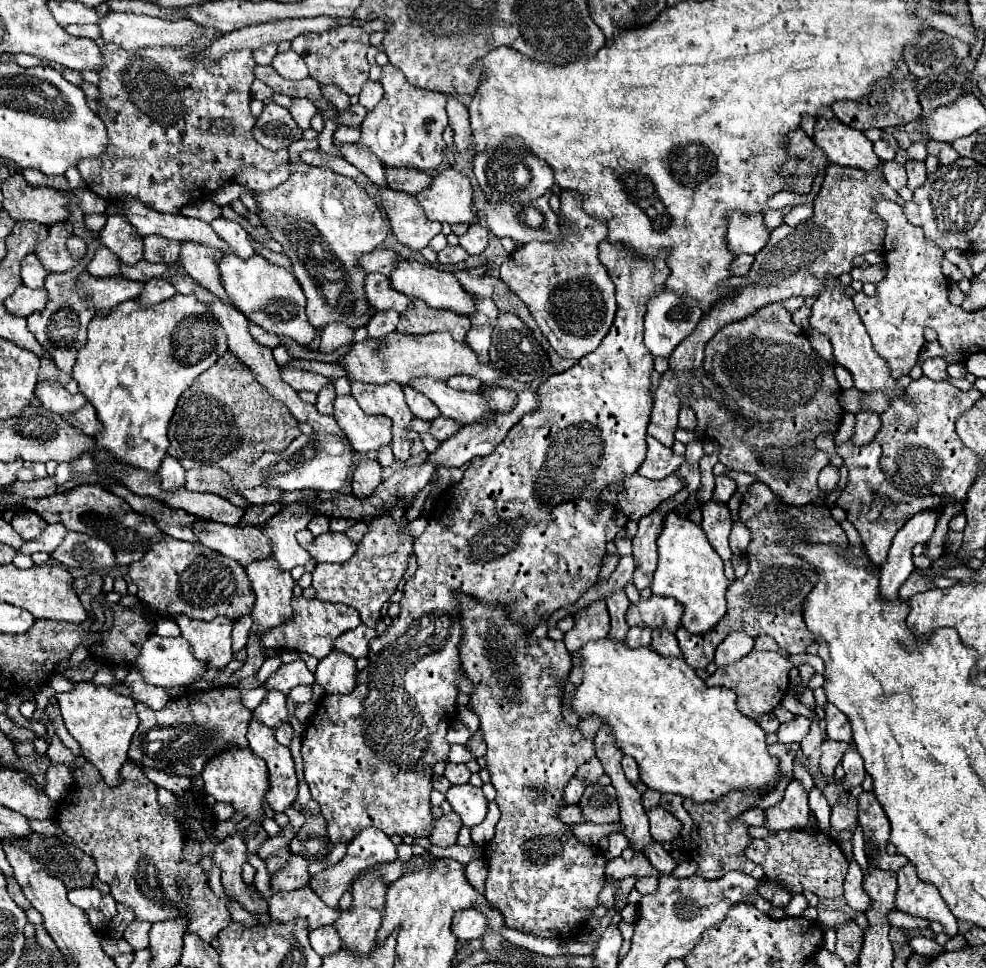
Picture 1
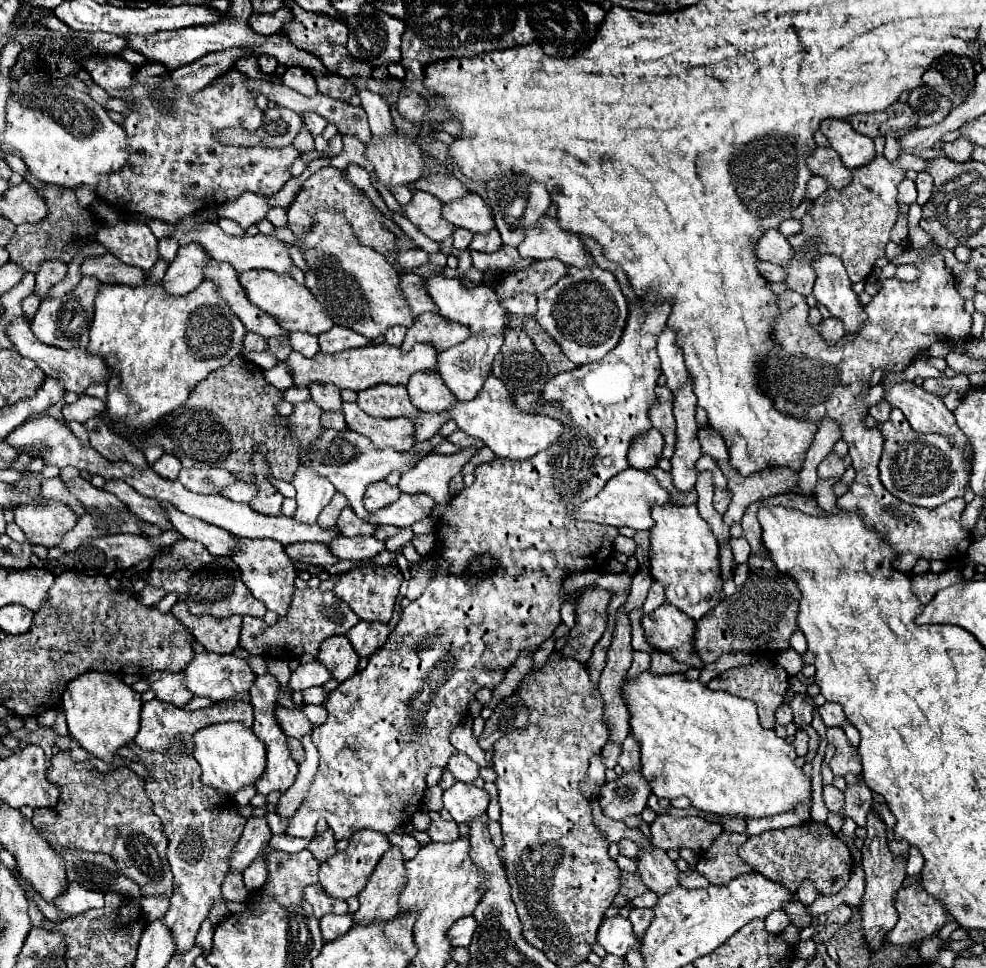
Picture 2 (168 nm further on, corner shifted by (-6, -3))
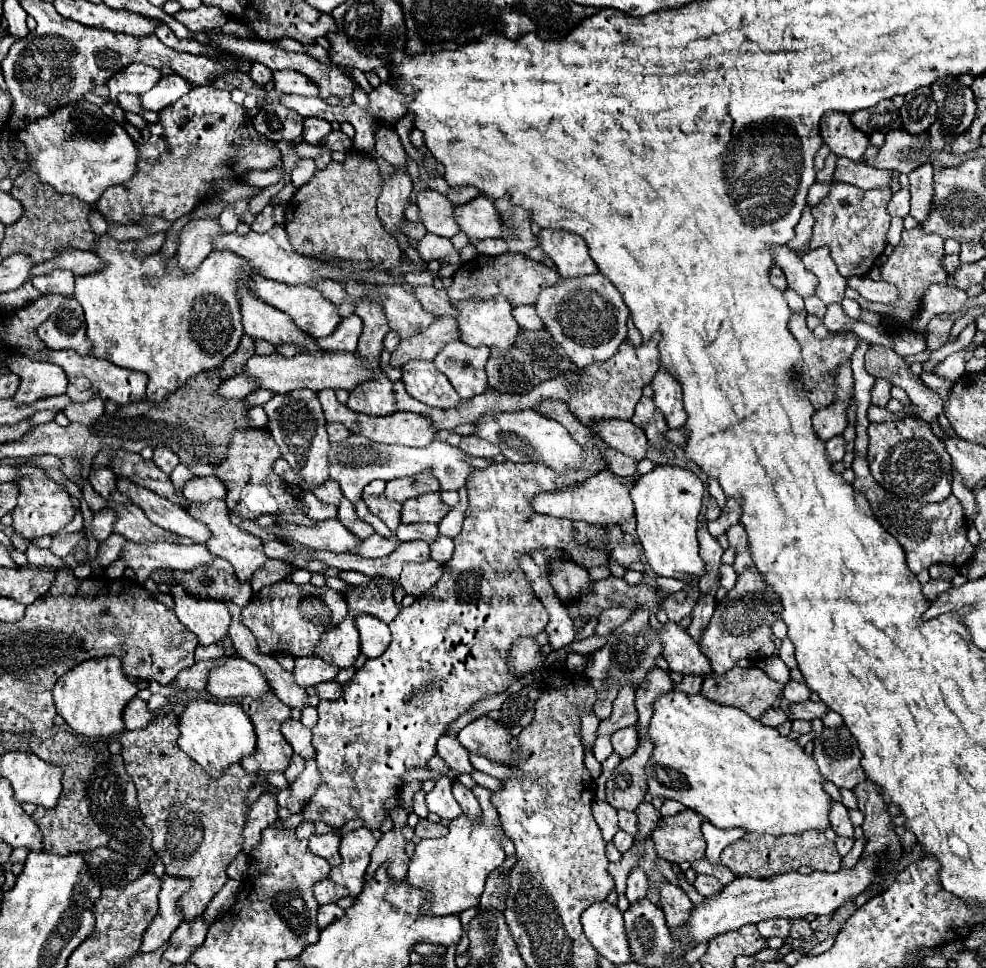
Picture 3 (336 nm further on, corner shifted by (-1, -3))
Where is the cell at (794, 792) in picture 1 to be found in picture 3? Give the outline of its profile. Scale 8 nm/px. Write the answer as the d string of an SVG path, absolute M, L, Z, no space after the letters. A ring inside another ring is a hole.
M704 821L702 823L702 833L704 833L704 839L708 843L706 859L716 865L716 863L720 863L722 849L728 847L730 843L736 843L738 839L742 839L746 831L744 829L718 829L718 827L710 825L708 821Z

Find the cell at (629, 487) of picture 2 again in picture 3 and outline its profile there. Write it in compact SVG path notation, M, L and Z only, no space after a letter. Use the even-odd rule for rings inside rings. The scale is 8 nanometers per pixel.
M604 469L598 475L592 475L576 489L566 489L560 493L542 493L536 495L532 501L532 507L536 513L544 513L558 519L570 519L570 521L586 521L592 525L622 525L634 517L634 505L630 501L630 489L632 481L626 481L624 477L614 475L610 469Z

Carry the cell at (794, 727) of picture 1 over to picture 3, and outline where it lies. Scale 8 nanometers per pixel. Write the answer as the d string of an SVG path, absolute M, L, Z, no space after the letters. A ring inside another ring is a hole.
M788 681L784 687L784 697L788 699L788 703L804 703L810 697L810 689L806 687L806 683Z

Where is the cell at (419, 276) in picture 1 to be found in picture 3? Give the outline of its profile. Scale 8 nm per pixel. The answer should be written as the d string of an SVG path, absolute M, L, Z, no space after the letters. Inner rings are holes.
M492 297L492 299L466 299L466 301L456 301L452 303L458 309L458 327L460 327L460 339L466 345L478 347L478 345L488 345L488 347L498 347L498 349L508 349L518 333L518 323L512 317L512 305L504 297Z

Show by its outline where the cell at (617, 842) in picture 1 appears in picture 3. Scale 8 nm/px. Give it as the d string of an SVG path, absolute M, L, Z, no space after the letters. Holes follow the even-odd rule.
M618 831L612 843L616 845L616 849L618 849L620 853L626 853L626 851L634 845L634 837L632 837L630 833L626 833L626 831Z

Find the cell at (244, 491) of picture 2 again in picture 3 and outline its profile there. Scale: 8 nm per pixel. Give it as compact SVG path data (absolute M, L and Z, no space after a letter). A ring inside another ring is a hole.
M194 477L184 487L184 497L188 501L212 501L212 499L226 499L226 485L218 477Z

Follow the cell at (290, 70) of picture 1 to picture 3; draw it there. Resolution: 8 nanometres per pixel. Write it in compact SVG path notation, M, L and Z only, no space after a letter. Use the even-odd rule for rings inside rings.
M284 69L274 73L274 87L282 93L294 93L294 95L304 95L304 97L314 97L318 95L318 87L302 73Z

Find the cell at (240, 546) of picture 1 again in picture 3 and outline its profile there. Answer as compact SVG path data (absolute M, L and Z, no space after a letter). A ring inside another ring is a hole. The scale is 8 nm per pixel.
M118 479L118 489L120 493L128 495L132 503L136 503L154 525L170 533L190 537L194 543L200 543L200 545L206 545L206 541L210 539L208 529L200 521L190 517L190 513L184 507L174 505L172 501L160 497L158 493L138 487L124 479Z

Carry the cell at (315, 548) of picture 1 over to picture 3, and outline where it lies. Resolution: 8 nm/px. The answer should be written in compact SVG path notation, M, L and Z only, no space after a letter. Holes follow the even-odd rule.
M374 533L372 537L364 539L364 541L354 549L354 553L356 553L356 555L362 555L362 557L386 557L386 555L390 555L396 547L398 547L396 541L386 539L386 537L382 537L382 535Z

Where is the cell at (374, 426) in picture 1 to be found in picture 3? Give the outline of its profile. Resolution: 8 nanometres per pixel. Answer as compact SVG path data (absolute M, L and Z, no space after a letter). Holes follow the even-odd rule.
M398 411L386 417L358 415L358 431L376 443L426 447L434 441L436 429L430 421L416 413Z

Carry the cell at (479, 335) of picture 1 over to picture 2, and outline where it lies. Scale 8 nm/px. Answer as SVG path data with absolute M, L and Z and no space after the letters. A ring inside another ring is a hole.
M493 375L485 381L481 393L471 401L457 401L451 407L451 417L467 435L481 439L497 457L507 459L529 459L535 453L555 445L563 435L561 421L545 415L521 411L515 405L515 397L505 389L505 385Z

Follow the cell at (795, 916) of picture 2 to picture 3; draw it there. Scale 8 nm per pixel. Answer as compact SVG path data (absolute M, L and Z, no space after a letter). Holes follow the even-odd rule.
M794 919L790 927L790 937L792 939L812 939L812 929L806 919Z

